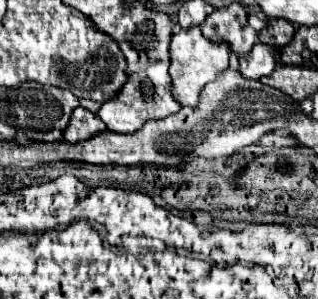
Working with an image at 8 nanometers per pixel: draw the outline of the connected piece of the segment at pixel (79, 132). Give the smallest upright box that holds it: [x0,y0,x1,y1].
[65,108,105,142]

